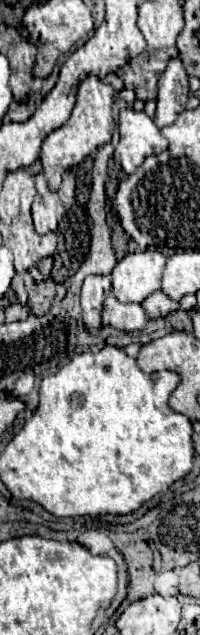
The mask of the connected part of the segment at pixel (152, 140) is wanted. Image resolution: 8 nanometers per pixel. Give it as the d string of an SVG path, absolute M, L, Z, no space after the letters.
M134 108L120 110L118 130L120 142L116 152L126 174L132 174L144 162L144 158L160 154L168 148L168 140L160 134L154 120L150 120L144 112L136 112Z

